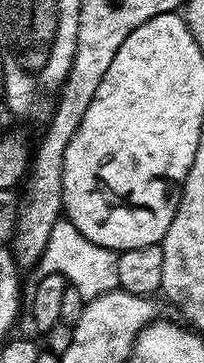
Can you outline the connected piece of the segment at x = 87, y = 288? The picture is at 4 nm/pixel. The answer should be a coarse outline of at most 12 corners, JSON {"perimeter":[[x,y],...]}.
{"perimeter":[[53,222],[37,272],[85,302],[119,288],[117,253]]}

